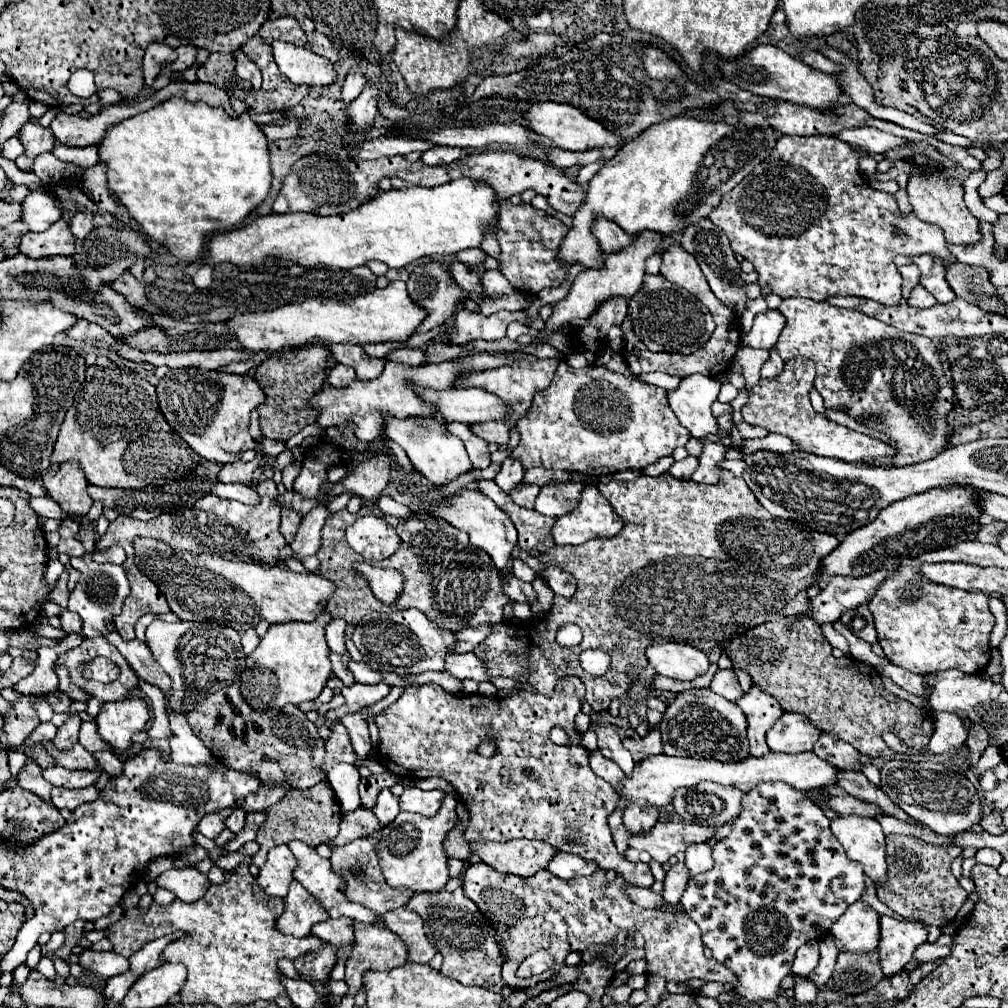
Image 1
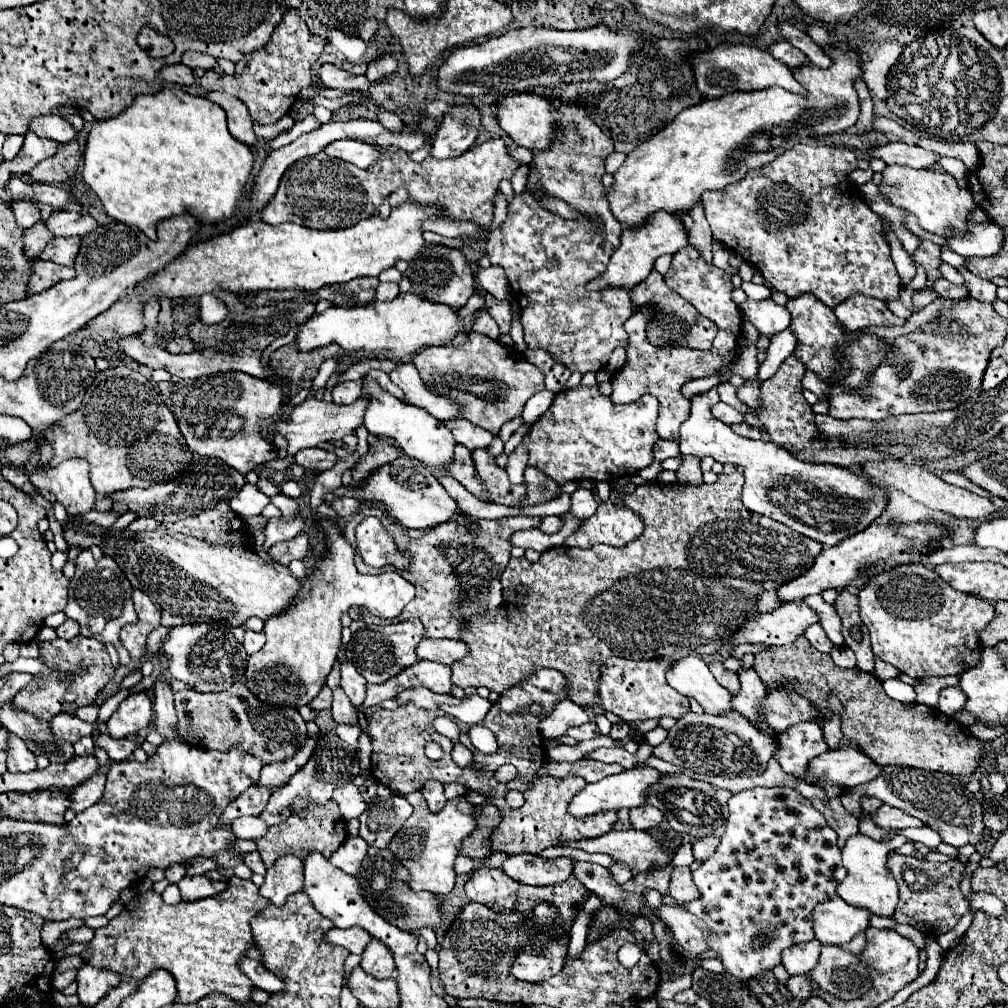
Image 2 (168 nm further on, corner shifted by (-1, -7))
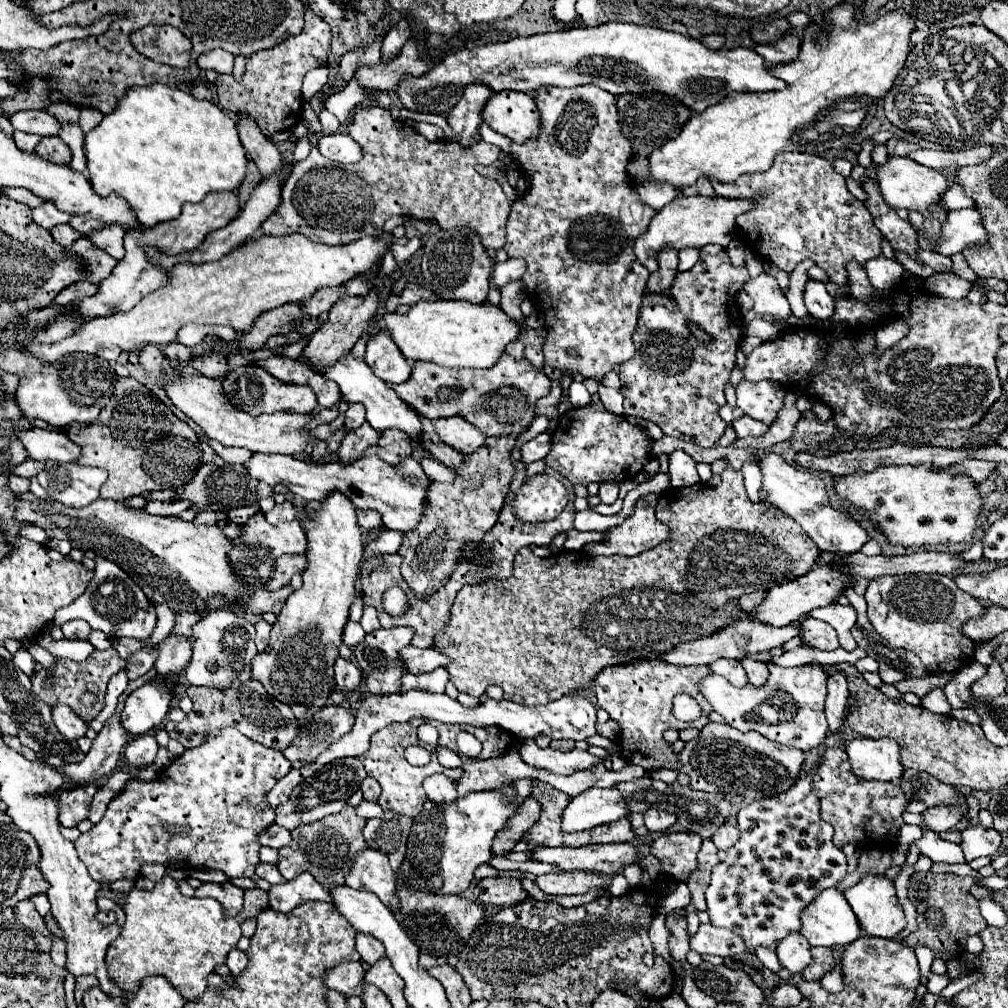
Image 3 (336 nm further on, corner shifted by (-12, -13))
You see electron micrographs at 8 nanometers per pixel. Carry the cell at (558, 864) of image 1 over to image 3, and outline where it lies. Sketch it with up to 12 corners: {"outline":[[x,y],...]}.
{"outline":[[699,925],[689,945],[719,957],[749,951],[733,931]]}

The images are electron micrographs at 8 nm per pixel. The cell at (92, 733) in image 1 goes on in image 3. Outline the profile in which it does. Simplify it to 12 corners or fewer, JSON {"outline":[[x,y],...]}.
{"outline":[[151,733],[133,737],[125,757],[137,767],[147,767],[157,755]]}

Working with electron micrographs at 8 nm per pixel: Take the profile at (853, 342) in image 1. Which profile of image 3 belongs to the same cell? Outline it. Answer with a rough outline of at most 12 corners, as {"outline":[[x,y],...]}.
{"outline":[[807,281],[805,307],[809,315],[827,321],[835,301],[825,283]]}

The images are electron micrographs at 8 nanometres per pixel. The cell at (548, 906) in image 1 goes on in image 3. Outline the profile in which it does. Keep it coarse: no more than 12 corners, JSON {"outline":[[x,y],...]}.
{"outline":[[511,877],[481,879],[473,893],[483,905],[521,903],[529,897]]}

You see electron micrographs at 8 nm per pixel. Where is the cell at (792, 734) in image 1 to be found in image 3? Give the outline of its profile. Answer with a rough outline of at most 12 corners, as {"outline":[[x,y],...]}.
{"outline":[[843,749],[813,779],[833,843],[891,845],[909,803],[897,783],[861,781]]}

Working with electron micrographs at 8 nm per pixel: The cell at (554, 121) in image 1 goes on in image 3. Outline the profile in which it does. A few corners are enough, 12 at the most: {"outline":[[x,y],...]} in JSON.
{"outline":[[493,93],[481,117],[515,143],[539,135],[527,93]]}

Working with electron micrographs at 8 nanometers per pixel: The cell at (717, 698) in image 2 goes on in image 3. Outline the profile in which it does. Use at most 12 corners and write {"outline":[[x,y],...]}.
{"outline":[[769,659],[761,689],[711,673],[701,693],[739,731],[801,751],[827,737],[827,673]]}

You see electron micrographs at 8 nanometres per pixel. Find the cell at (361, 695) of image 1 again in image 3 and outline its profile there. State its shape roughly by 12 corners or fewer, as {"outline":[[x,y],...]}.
{"outline":[[445,667],[421,675],[405,673],[403,691],[445,693]]}

